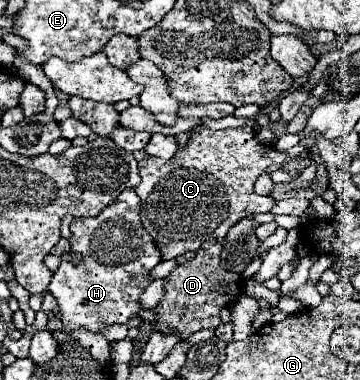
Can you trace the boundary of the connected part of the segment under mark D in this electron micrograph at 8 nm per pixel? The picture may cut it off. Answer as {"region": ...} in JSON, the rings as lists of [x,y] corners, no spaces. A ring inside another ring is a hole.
{"region":[[[215,243],[209,249],[197,249],[193,253],[185,253],[177,257],[179,265],[169,275],[165,297],[157,305],[155,329],[173,331],[173,333],[179,331],[179,335],[185,339],[187,335],[199,329],[217,327],[221,323],[219,319],[221,307],[233,305],[241,295],[241,277],[237,273],[221,269],[219,255],[221,255],[221,245]]]}

